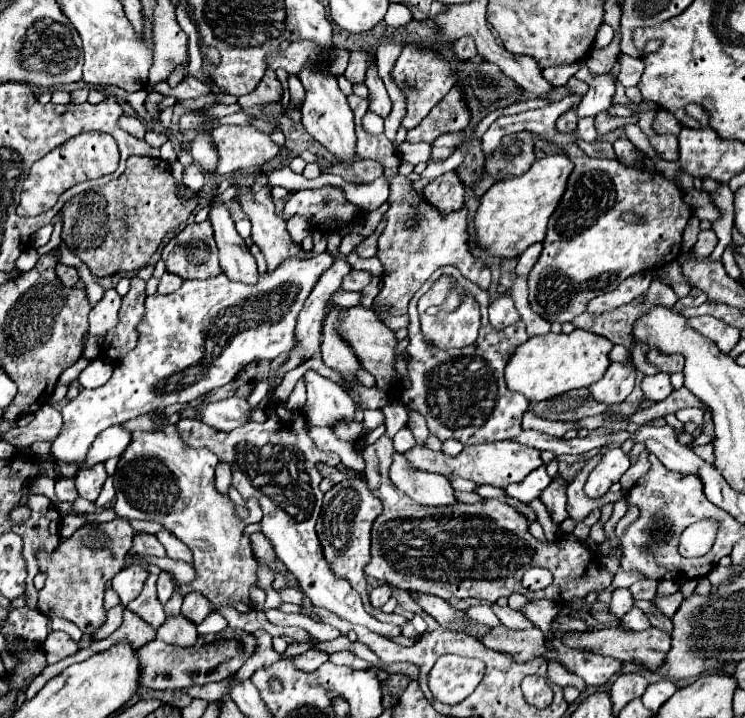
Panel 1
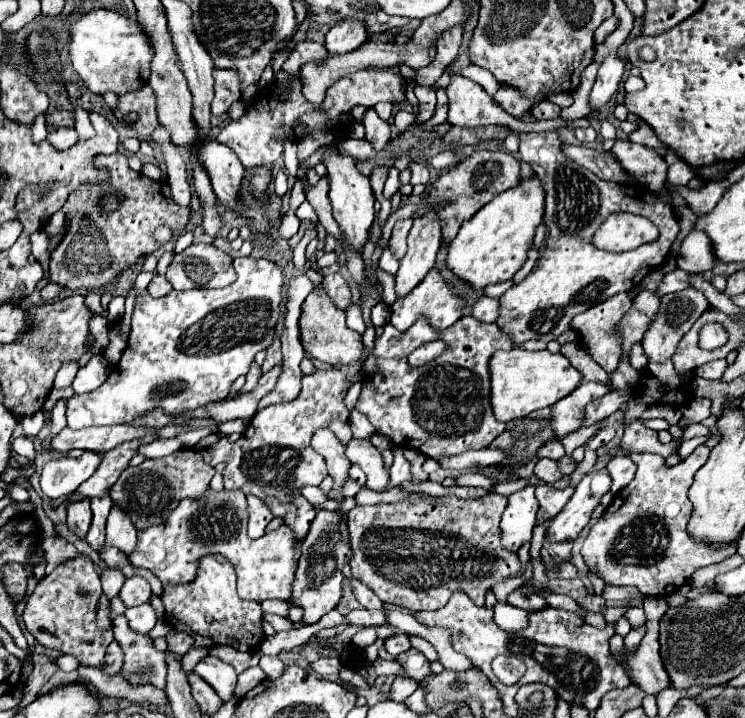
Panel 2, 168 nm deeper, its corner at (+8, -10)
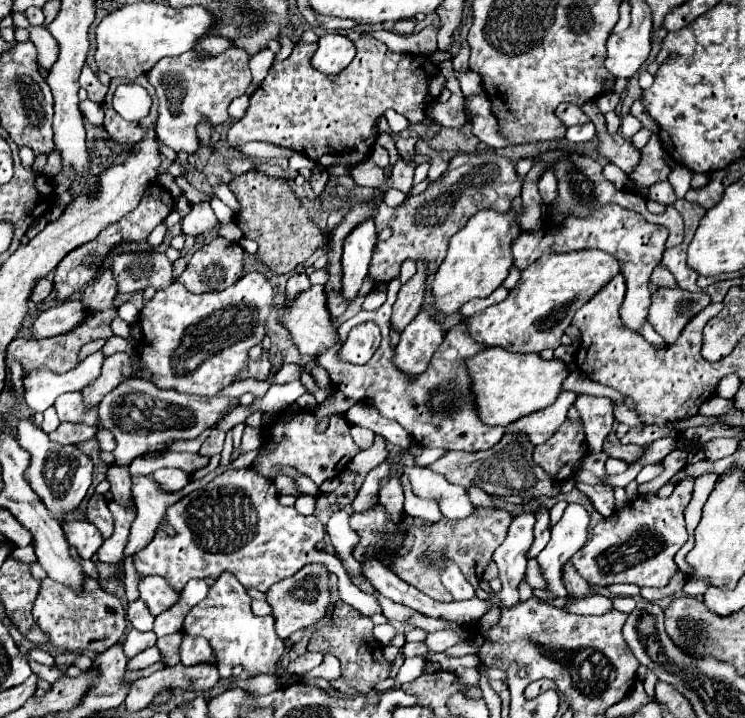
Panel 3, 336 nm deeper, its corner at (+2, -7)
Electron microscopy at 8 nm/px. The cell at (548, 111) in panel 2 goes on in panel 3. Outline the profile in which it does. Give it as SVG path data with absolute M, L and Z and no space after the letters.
M559 104L555 114L561 118L561 122L565 126L575 126L575 124L585 124L589 122L589 118L581 112L579 106L573 106L573 104Z

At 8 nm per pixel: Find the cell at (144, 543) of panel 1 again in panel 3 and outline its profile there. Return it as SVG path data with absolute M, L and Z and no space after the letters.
M107 464L105 480L111 484L111 492L117 504L131 506L131 474L127 468L117 468L117 464Z

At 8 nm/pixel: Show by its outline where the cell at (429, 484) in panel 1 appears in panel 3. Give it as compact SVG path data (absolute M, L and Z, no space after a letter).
M351 426L351 436L353 436L355 444L361 448L369 448L373 444L373 438L375 438L375 434L371 430L361 428L361 426Z

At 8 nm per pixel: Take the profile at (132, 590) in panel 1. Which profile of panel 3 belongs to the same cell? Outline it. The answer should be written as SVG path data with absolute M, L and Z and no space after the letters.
M145 576L139 584L139 592L141 592L139 598L149 606L153 616L169 610L181 598L179 592L173 590L161 576Z

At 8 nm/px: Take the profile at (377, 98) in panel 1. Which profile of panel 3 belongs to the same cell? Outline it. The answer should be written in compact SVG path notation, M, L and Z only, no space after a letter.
M375 144L375 146L373 146L373 152L371 152L371 160L373 160L379 168L387 168L387 164L389 164L389 154L387 154L385 148L381 148L379 144Z

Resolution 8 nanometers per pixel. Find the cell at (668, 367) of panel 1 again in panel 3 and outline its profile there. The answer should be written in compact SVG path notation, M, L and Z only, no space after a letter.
M657 288L651 298L653 302L647 318L667 344L673 344L685 324L709 304L705 292L689 292L681 288Z

